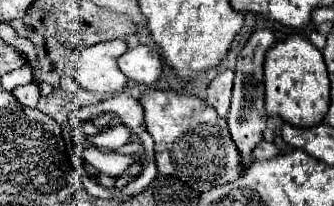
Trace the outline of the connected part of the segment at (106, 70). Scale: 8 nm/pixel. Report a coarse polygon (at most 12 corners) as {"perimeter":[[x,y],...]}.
{"perimeter":[[123,39],[85,47],[73,79],[83,91],[111,95],[129,79],[117,67]]}

